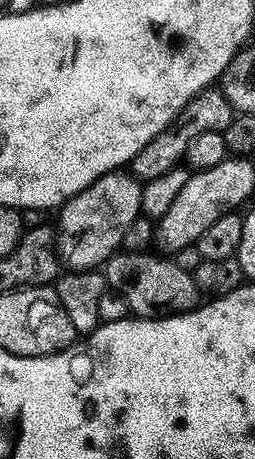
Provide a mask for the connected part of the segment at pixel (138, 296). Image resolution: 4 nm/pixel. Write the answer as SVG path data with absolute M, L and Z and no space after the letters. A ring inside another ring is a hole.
M118 251L113 254L105 273L105 283L108 288L123 295L123 299L127 299L130 314L139 317L171 317L174 313L189 313L202 304L203 295L197 289L192 273L183 271L183 267L176 265L168 256L160 256L156 257L153 251Z

